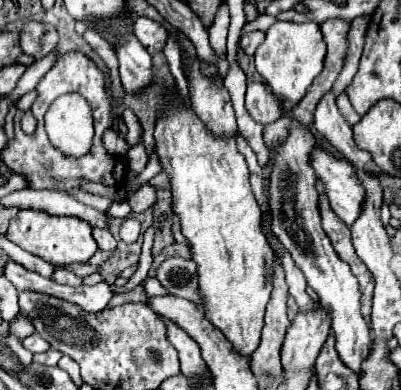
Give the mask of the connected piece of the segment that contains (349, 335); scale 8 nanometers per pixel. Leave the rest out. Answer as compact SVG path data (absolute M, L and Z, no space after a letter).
M292 121L290 133L278 143L272 155L270 171L270 211L274 217L274 235L290 251L294 263L302 269L308 285L320 295L320 303L332 315L332 331L336 335L336 351L344 365L360 373L360 365L370 351L370 325L360 313L360 285L350 267L336 255L330 239L320 225L316 173L310 165L310 153L316 147L316 139L302 123Z

